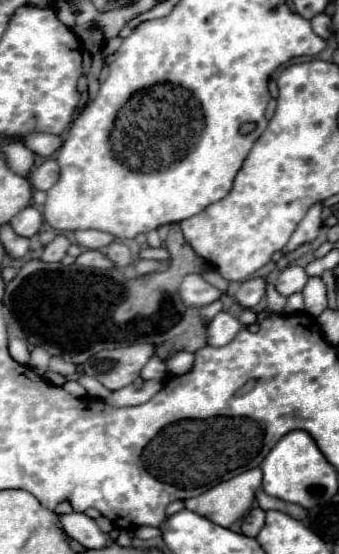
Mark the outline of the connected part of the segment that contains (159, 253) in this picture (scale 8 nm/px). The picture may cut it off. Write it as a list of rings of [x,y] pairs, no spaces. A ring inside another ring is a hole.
[[[141,248],[139,258],[155,258],[155,260],[169,260],[169,252],[165,248]]]

